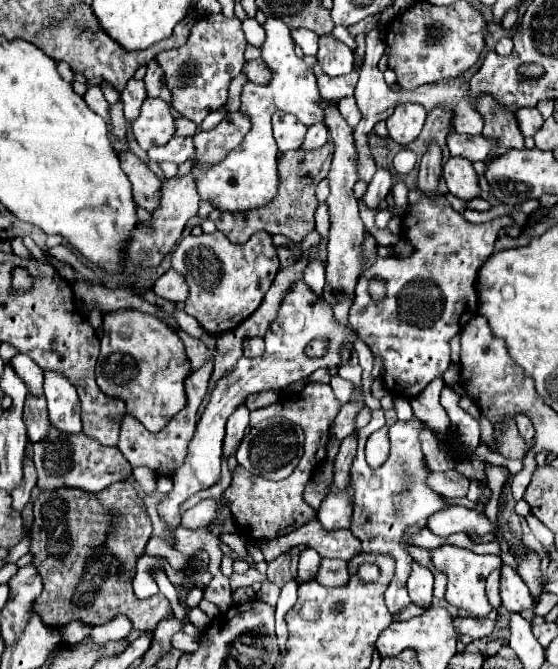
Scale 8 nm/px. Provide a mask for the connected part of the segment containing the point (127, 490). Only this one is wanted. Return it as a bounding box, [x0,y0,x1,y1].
[31,483,171,631]

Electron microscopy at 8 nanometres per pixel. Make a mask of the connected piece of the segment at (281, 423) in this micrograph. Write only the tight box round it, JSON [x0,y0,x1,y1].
[237,417,303,481]

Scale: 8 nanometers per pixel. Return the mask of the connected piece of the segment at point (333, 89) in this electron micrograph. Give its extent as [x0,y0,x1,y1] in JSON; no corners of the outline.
[315,63,359,101]

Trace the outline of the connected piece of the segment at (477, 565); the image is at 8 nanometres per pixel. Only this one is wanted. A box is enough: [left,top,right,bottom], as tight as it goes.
[429,545,503,617]

